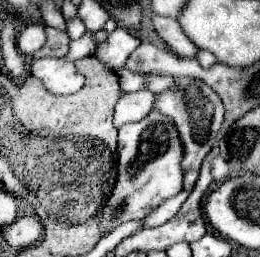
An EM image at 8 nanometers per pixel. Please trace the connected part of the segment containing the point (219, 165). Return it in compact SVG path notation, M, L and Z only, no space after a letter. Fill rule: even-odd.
M217 156L211 160L211 174L214 181L222 182L229 176L229 168L227 168L227 161Z

